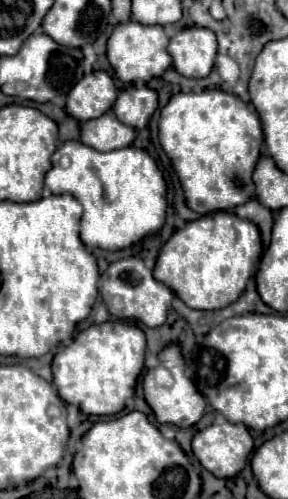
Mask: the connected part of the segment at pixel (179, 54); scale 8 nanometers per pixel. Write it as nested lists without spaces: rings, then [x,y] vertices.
[[[184,28],[168,44],[174,68],[186,78],[206,78],[216,58],[216,36],[208,28]]]

